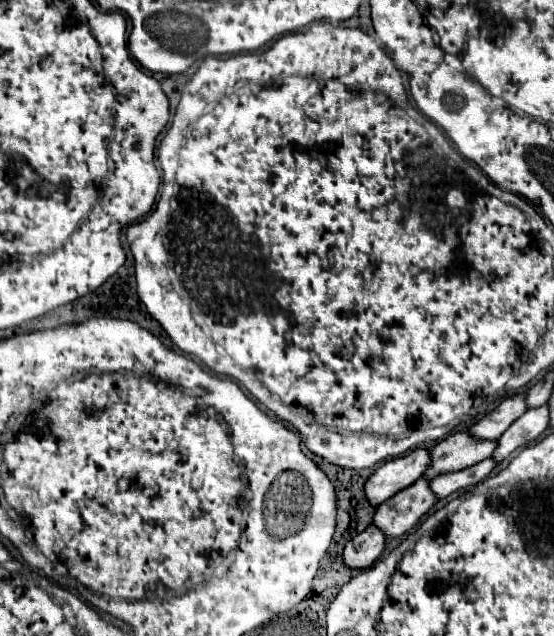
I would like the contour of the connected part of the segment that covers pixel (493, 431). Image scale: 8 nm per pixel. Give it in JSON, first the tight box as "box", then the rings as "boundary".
{"box":[467,394,527,440],"boundary":[[[523,394],[509,396],[493,412],[473,424],[467,432],[479,440],[497,440],[525,410],[527,408],[523,408]]]}

